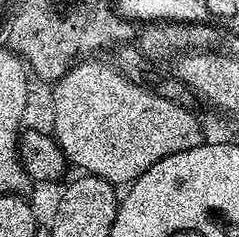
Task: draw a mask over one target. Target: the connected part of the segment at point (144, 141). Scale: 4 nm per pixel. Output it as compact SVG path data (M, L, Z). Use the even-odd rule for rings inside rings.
M81 62L71 68L62 79L55 81L53 88L56 89L52 92L51 131L73 169L80 168L76 170L109 180L114 186L127 186L146 174L154 162L162 162L162 158L170 158L170 154L178 154L205 143L204 128L199 118L191 112L191 107L168 101L151 89L128 81L111 63L92 63L96 62Z

